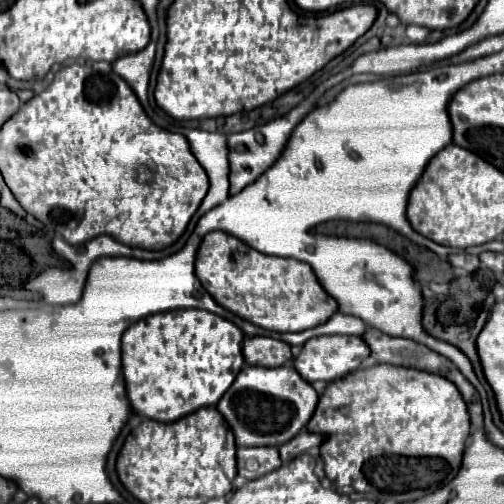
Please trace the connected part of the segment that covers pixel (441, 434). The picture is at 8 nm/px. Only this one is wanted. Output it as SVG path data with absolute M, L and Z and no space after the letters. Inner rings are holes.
M372 365L328 383L306 431L326 435L320 445L320 457L324 459L326 477L336 487L350 487L376 501L392 499L404 503L434 493L454 479L462 461L466 435L470 435L470 415L466 415L466 403L456 385L448 379L408 367Z

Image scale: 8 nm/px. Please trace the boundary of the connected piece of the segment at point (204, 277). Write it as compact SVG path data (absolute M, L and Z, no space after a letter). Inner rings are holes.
M212 231L202 239L196 253L196 277L218 305L276 333L316 327L338 311L338 303L320 287L308 263L264 255L222 231Z

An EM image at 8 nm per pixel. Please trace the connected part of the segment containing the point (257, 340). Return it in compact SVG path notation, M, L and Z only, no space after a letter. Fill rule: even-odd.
M246 337L242 341L244 361L262 367L280 367L292 361L292 351L288 343L270 337Z

